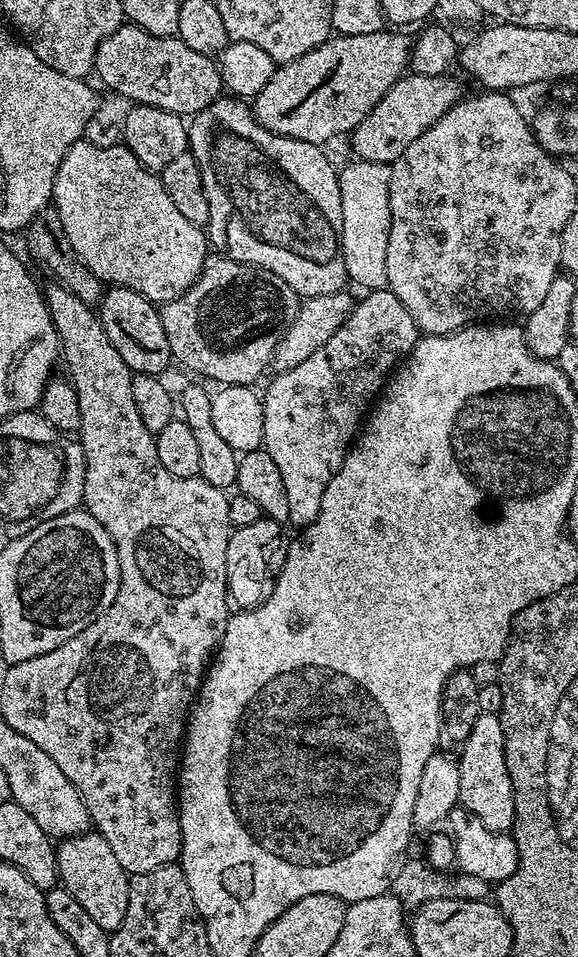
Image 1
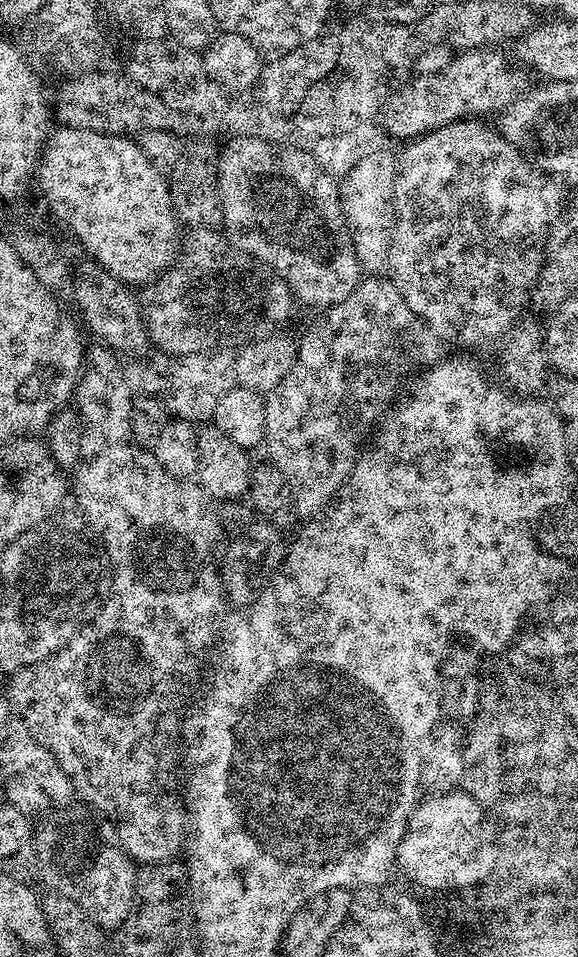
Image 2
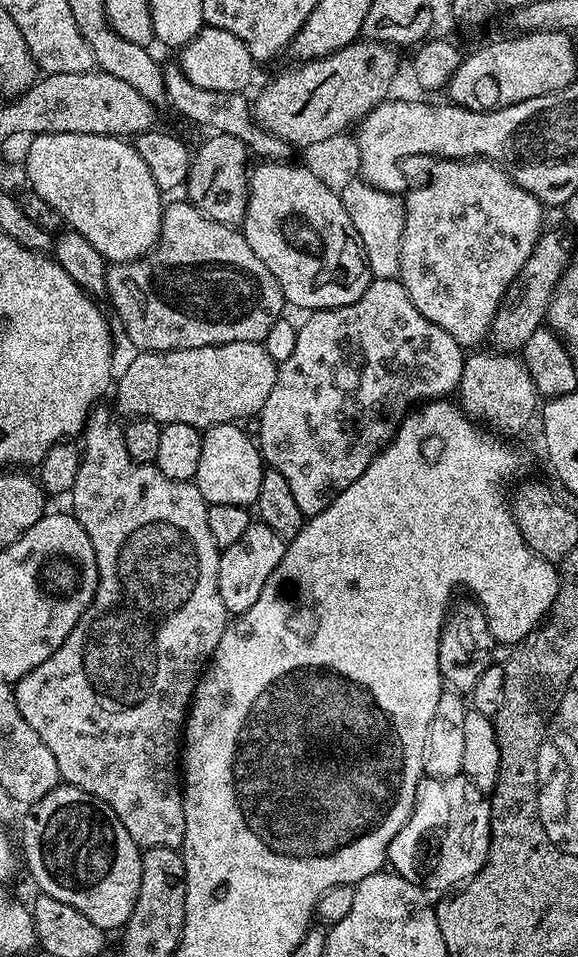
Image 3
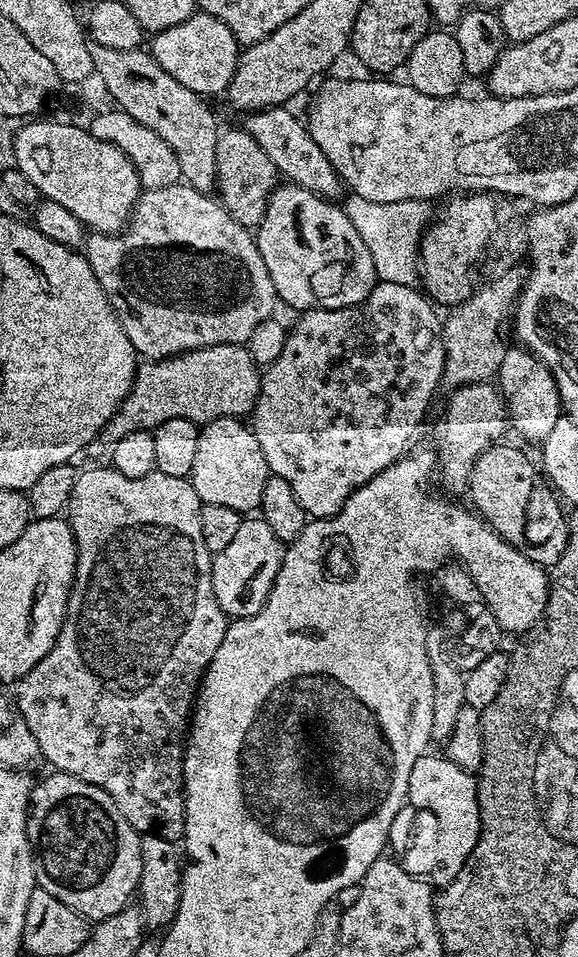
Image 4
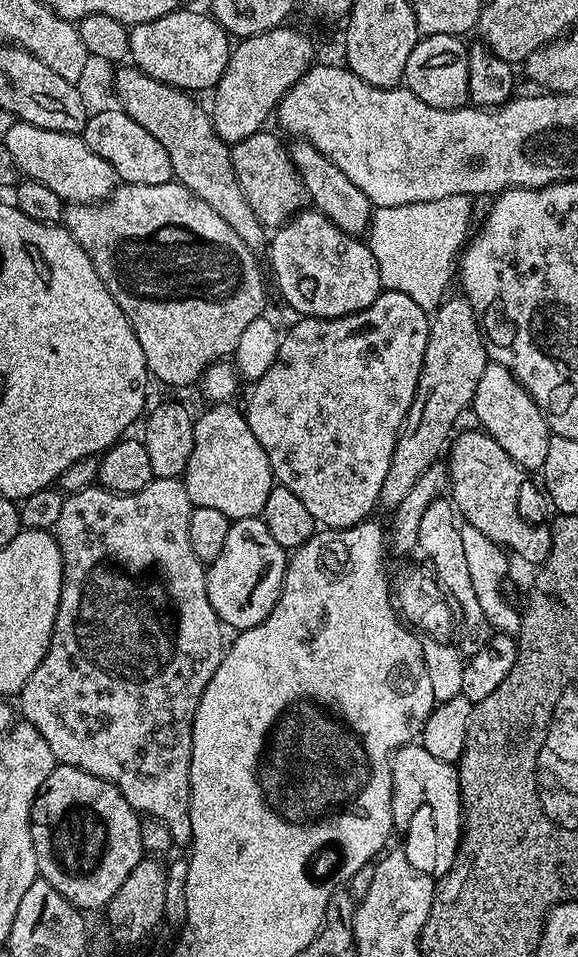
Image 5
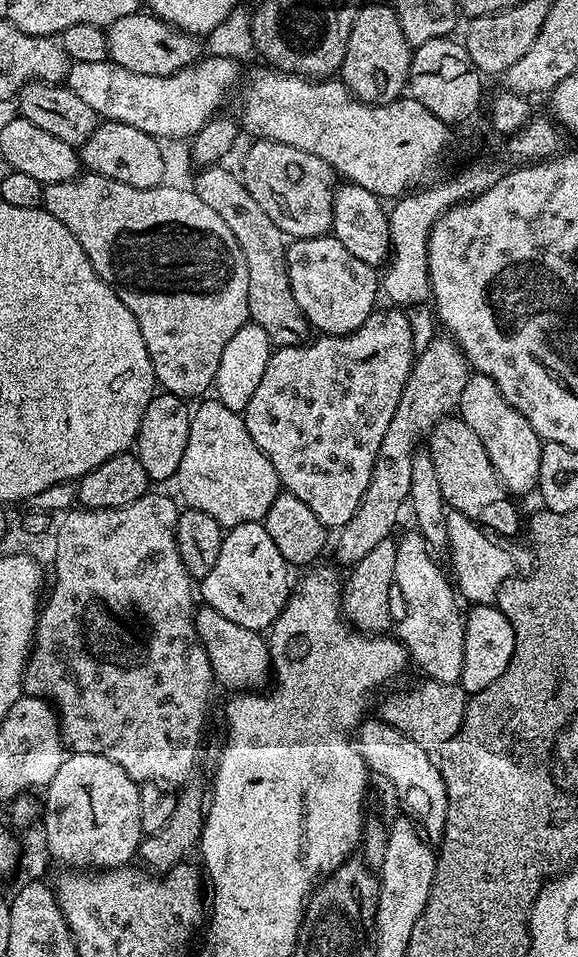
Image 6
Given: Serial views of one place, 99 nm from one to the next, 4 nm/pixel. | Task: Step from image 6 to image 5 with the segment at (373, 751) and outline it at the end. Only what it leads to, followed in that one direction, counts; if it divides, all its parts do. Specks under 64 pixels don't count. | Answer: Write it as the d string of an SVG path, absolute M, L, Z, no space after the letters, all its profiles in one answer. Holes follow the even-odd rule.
M413 742L402 744L392 754L392 807L395 819L401 829L407 830L410 826L412 810L424 808L428 800L434 804L434 810L438 814L444 814L446 822L446 836L448 836L448 846L450 838L454 846L460 846L460 837L464 830L464 808L460 804L460 773L456 764L442 762L442 758L434 758L424 749L423 743Z

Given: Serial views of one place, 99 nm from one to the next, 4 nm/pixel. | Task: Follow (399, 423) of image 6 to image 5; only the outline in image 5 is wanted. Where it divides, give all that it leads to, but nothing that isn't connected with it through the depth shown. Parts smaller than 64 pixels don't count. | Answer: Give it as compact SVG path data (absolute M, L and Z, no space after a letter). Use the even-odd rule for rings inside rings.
M460 294L453 300L452 297L445 299L429 321L426 354L423 355L414 402L395 442L390 468L382 484L379 501L382 508L396 508L418 478L439 459L438 454L443 453L458 416L471 405L478 379L489 362L479 321L468 300Z

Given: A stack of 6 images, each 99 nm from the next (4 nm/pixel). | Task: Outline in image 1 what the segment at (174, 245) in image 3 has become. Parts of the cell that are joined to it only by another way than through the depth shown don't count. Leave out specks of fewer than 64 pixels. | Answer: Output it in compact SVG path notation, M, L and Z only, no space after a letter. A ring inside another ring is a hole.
M212 254L200 271L200 277L178 298L159 305L159 309L162 326L166 329L166 338L170 342L172 359L177 365L181 364L192 372L201 372L205 381L217 380L216 384L220 386L252 386L267 368L269 370L275 348L294 322L301 301L296 291L286 286L286 282L282 282L278 274L270 274L265 268L243 264L223 254Z

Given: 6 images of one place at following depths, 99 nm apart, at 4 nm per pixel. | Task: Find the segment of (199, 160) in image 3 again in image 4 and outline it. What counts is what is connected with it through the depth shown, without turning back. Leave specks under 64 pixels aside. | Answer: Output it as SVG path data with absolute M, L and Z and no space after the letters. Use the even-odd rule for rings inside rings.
M236 126L220 132L214 162L215 191L230 218L234 218L234 222L238 222L246 229L259 228L270 194L278 186L278 173L274 162L270 162L270 157L266 155L266 150L262 150L262 146L258 146L258 142L254 142L254 138L250 138L250 134L245 132L243 127Z

